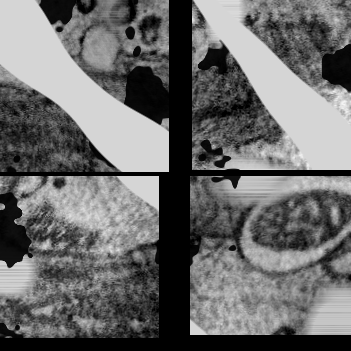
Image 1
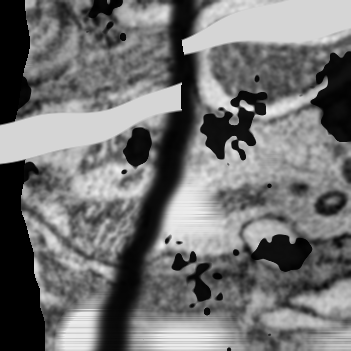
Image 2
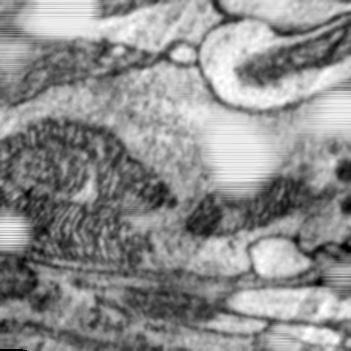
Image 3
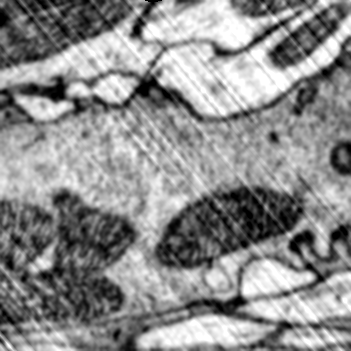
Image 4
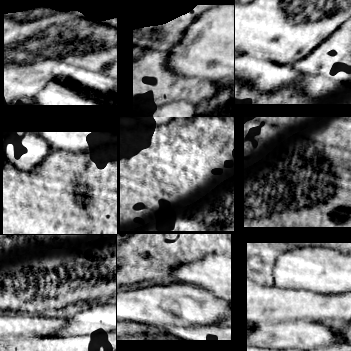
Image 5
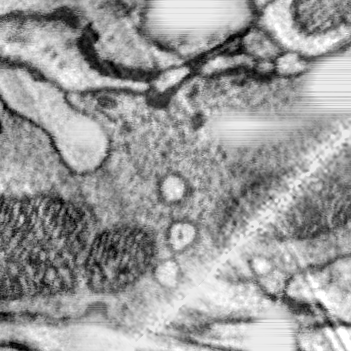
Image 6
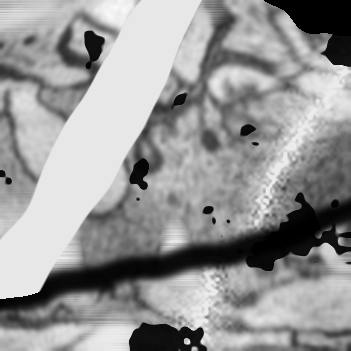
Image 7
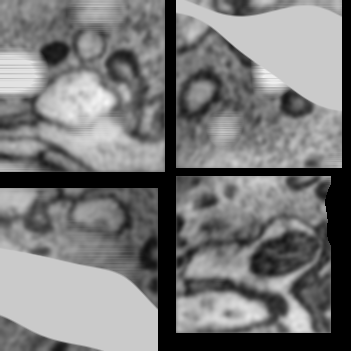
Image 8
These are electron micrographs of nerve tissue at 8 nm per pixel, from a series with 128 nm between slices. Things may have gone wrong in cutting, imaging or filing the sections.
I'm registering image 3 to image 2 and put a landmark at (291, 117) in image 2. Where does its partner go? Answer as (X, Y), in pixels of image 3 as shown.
(297, 112)

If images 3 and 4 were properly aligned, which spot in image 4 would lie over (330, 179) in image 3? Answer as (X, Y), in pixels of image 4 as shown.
(297, 191)

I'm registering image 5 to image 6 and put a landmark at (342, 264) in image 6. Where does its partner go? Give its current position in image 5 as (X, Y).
(327, 254)

